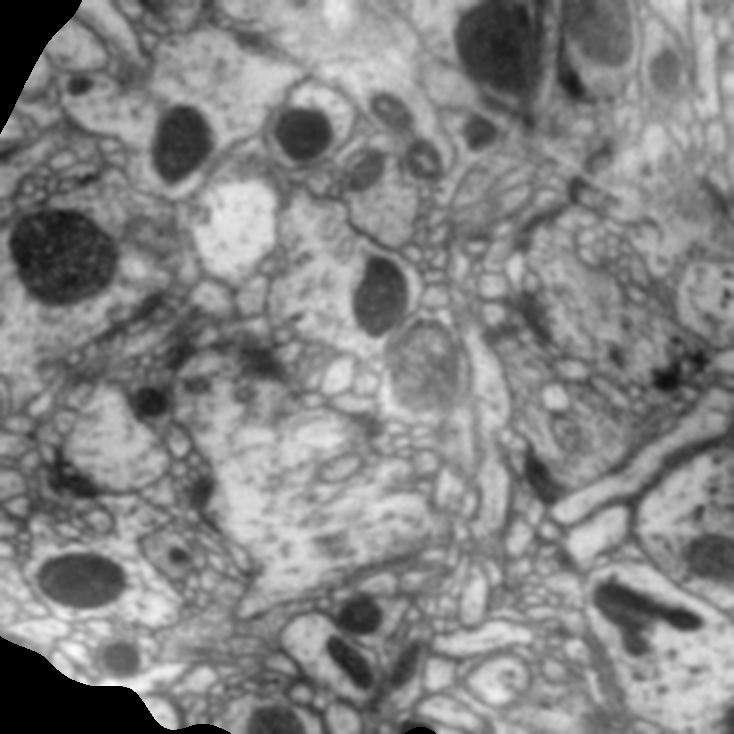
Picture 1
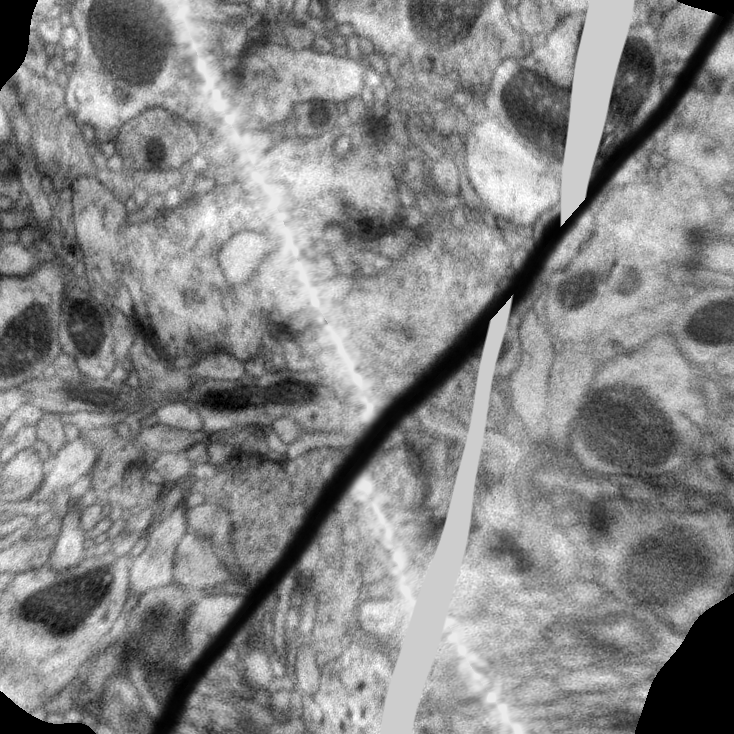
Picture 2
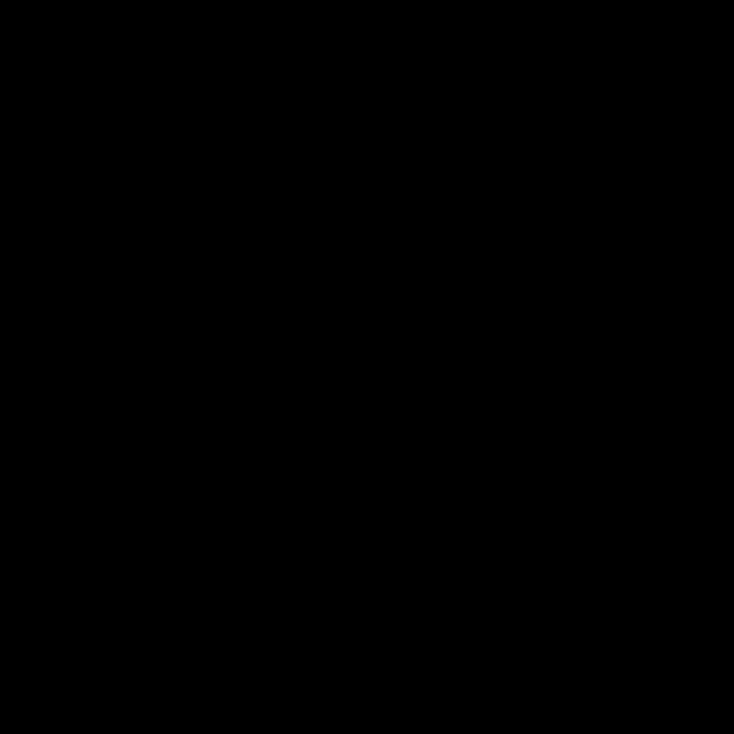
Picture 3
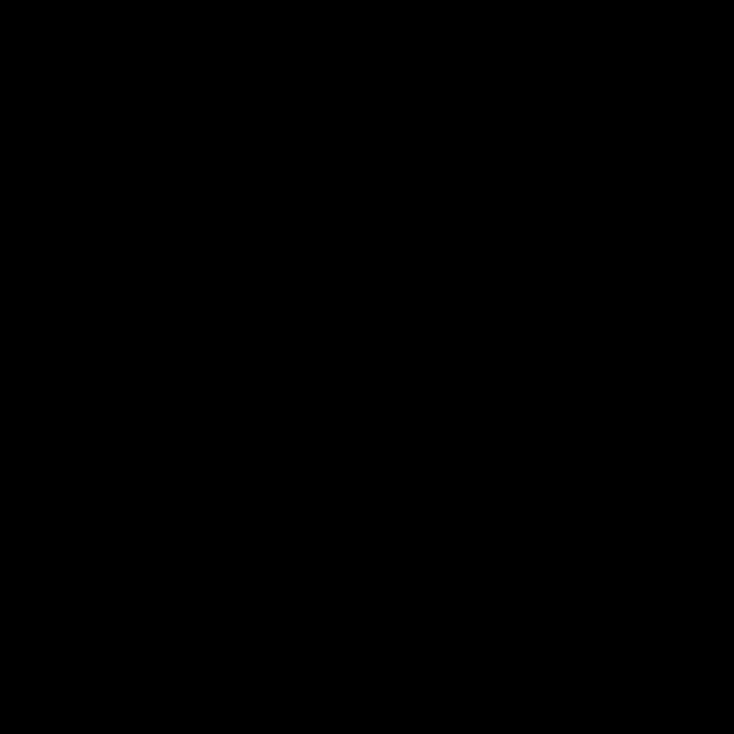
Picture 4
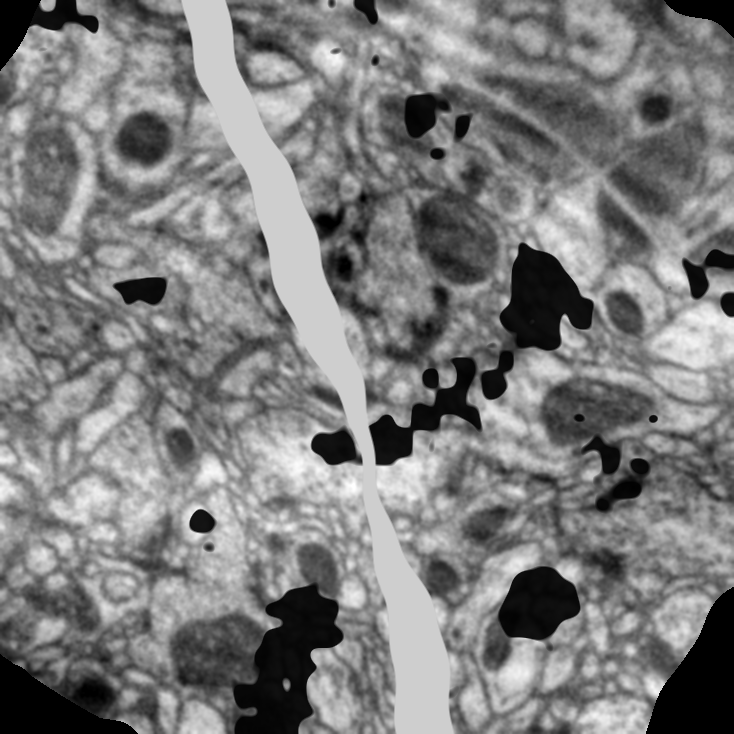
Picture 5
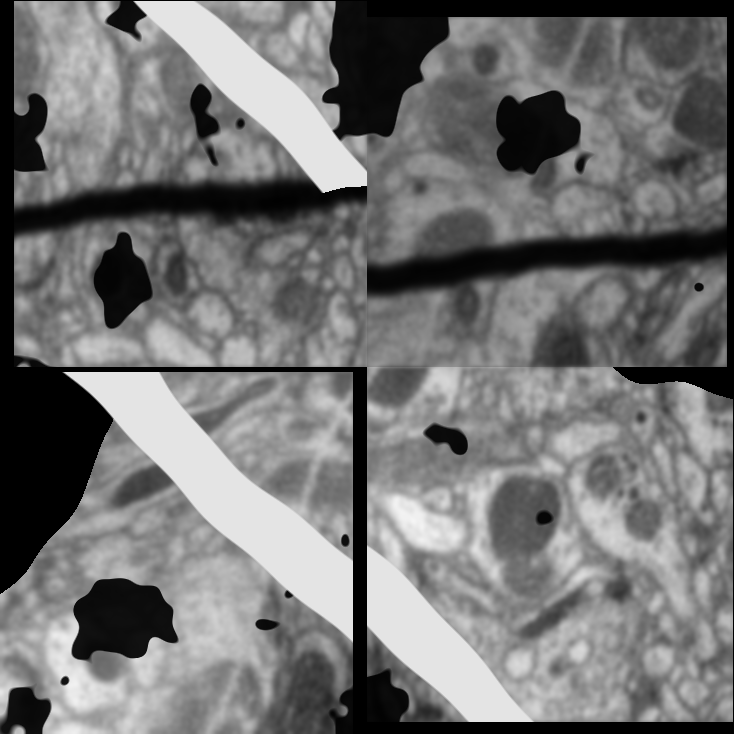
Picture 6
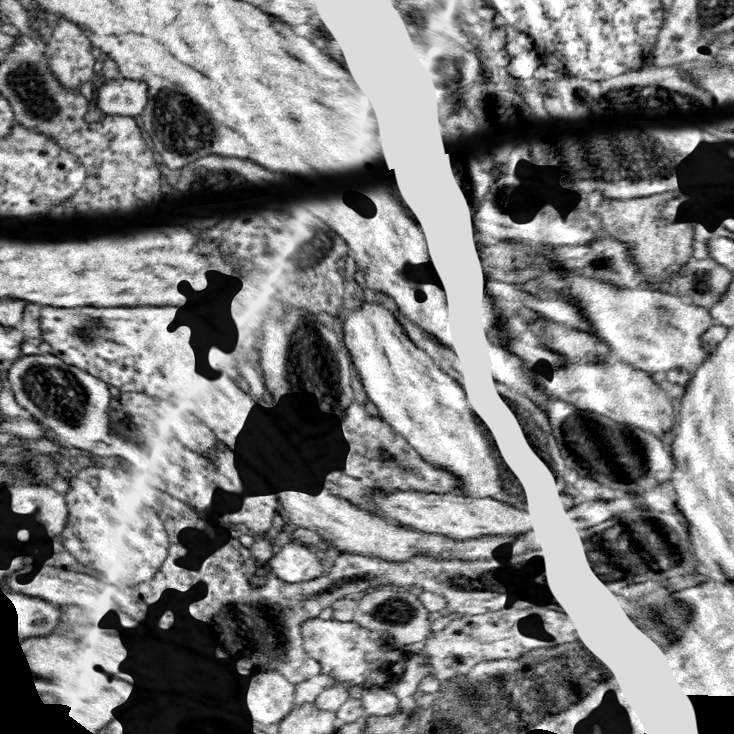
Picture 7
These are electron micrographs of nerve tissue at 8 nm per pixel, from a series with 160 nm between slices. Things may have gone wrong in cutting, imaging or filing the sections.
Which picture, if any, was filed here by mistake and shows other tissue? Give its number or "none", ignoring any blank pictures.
7

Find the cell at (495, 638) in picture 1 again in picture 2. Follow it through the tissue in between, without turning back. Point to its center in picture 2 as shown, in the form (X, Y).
(66, 553)

